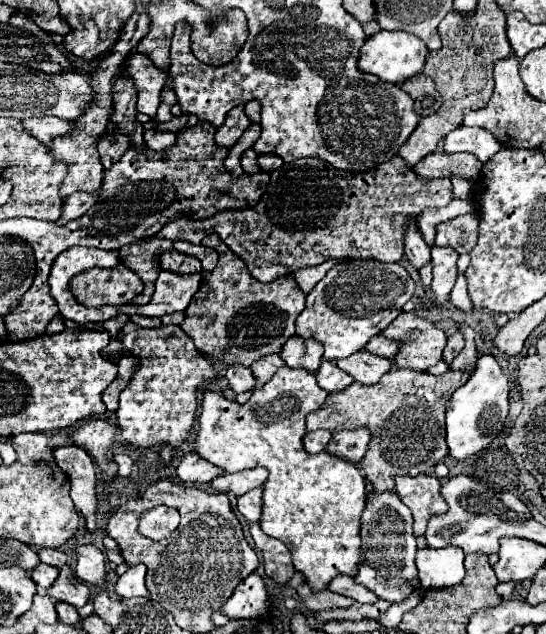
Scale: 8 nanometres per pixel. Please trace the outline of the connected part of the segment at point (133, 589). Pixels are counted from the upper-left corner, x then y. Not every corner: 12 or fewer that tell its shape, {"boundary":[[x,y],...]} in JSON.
{"boundary":[[132,565],[116,583],[122,599],[148,597],[146,565]]}

